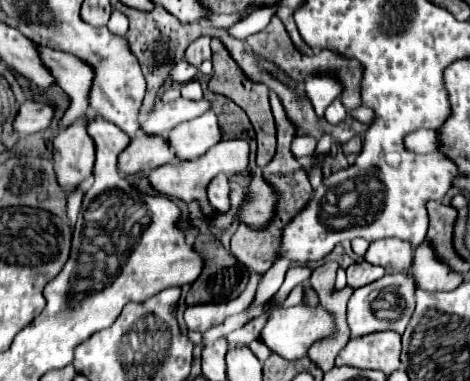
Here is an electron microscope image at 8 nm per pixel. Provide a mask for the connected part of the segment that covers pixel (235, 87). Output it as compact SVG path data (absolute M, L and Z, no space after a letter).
M215 61L213 63L213 77L209 81L209 91L219 93L229 97L231 101L235 101L251 119L255 133L257 133L257 165L263 169L275 155L275 147L277 147L277 139L275 139L275 123L273 123L273 115L271 115L271 107L269 107L269 99L267 99L267 89L261 83L253 83L245 77L245 73L239 69L239 65L233 65L229 61Z

